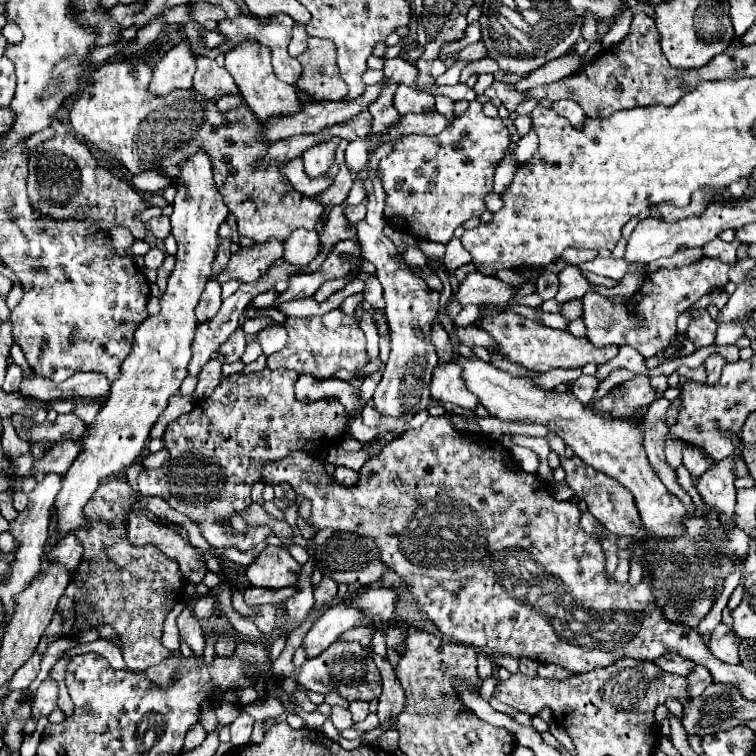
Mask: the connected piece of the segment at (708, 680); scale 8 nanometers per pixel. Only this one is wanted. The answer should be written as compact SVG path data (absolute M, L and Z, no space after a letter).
M694 666L692 672L686 676L686 680L688 680L688 694L692 698L700 696L706 690L706 686L712 684L712 676L704 666Z

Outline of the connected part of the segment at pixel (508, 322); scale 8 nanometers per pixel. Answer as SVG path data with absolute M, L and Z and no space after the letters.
M514 312L486 316L480 320L480 328L484 328L492 336L492 340L496 344L496 352L500 356L504 356L510 362L520 364L532 372L548 372L552 368L576 368L576 366L584 366L588 362L606 364L618 354L616 346L596 348L596 346L588 344L586 338L574 338L566 330L554 330L554 328L542 326L542 324L532 322Z

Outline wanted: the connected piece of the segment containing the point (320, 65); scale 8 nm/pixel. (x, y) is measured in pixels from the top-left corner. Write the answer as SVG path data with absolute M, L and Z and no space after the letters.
M312 38L312 52L298 56L302 64L302 76L296 86L314 100L344 100L348 86L340 80L340 68L336 64L336 48L332 42Z

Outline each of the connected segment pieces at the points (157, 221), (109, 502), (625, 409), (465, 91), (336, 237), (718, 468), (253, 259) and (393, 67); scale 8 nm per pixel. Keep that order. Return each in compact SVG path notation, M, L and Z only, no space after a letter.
M160 216L160 218L152 218L150 222L148 222L148 228L150 228L150 232L156 236L156 238L166 238L168 234L170 234L170 220L166 218L166 216Z
M104 480L92 500L86 504L88 528L78 528L76 538L84 546L82 566L74 570L74 576L58 602L58 610L64 616L64 636L74 636L82 630L110 624L124 648L124 662L130 670L144 670L160 660L172 656L160 642L166 614L182 600L184 578L174 560L164 556L154 546L132 546L126 540L122 520L130 512L130 488L122 480Z
M636 376L624 384L614 386L604 398L592 400L590 404L586 404L586 408L622 418L622 416L636 414L638 410L642 410L652 402L654 402L654 390L650 386L650 378Z
M466 84L428 88L428 94L432 94L432 96L448 96L450 100L468 100L468 102L472 102L472 100L476 98L474 90L472 90L472 88L468 88Z
M334 206L334 208L330 210L326 228L324 228L324 232L320 234L320 252L330 252L330 248L332 248L336 242L354 240L354 238L356 238L356 226L352 226L352 224L344 218L342 206Z
M724 458L722 462L714 464L706 470L698 482L696 490L700 492L702 500L708 506L714 506L720 512L722 524L734 524L734 504L736 504L736 486L734 486L734 472L732 472L734 458Z
M268 240L266 244L256 244L254 248L240 248L232 254L228 266L224 272L216 274L216 282L230 282L230 280L242 280L242 282L254 282L258 280L268 266L282 256L282 242L280 240Z
M392 58L384 64L384 72L388 72L388 80L394 80L394 82L402 82L414 90L416 88L416 66L404 62L402 58Z

